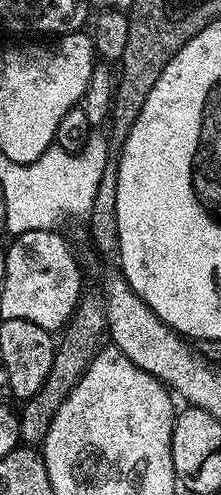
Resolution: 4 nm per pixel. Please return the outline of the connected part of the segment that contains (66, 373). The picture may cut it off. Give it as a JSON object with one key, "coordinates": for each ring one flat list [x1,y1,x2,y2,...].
{"coordinates":[[84,286,79,303,71,314,71,320,58,336,53,369,49,369,49,377,45,377,45,385,41,385,41,389,37,389,35,396,22,404,23,411,18,412,19,438,24,444,43,444,49,433,49,427,53,425,53,419,57,417,57,411,61,409,61,405,65,405,65,399,69,397,69,393,73,393,73,389,81,381,89,365,93,365,93,359,108,346,107,298,102,286]]}

